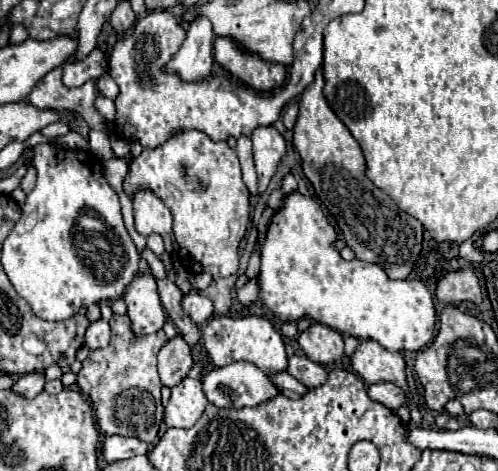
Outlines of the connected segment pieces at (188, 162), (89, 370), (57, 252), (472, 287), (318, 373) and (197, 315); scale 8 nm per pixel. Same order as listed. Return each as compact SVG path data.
M198 130L182 132L170 138L168 142L164 142L164 146L160 148L142 150L142 154L128 164L128 174L124 178L122 190L132 198L136 192L140 192L140 188L148 188L154 196L158 196L170 208L174 216L174 236L180 246L178 254L190 274L208 272L214 278L220 278L220 276L232 276L238 272L238 266L240 266L238 246L250 222L250 200L248 200L250 194L242 182L236 150L232 150L226 142L210 140L204 132L198 132Z
M114 314L110 326L112 340L108 348L90 352L90 356L82 362L82 370L78 372L76 384L84 394L90 396L98 426L104 434L134 436L144 442L154 442L164 414L160 402L162 386L156 368L156 356L160 348L168 342L168 338L164 330L148 336L136 336L126 314Z
M38 144L32 148L32 160L24 166L36 168L36 186L22 206L22 218L2 246L2 266L14 290L42 320L66 320L78 314L82 306L120 298L124 288L138 274L140 256L124 228L118 194L102 174L102 162L90 152Z
M462 268L458 272L448 272L440 278L436 286L436 296L444 303L456 304L472 302L476 306L482 304L482 292L478 276L472 268Z
M298 354L288 358L288 374L308 388L318 388L328 378L328 372L324 370L324 366L312 362L306 356L298 356Z
M192 292L192 294L184 296L182 298L182 308L196 324L206 322L214 314L212 300L208 296L204 296L204 294L198 294L198 292Z

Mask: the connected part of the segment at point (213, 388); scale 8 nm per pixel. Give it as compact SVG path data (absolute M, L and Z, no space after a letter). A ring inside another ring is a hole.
M236 362L224 368L214 368L210 370L204 380L204 394L206 398L216 404L218 408L256 408L258 404L272 400L274 396L280 394L280 390L276 388L276 384L272 384L272 380L254 364L248 362Z

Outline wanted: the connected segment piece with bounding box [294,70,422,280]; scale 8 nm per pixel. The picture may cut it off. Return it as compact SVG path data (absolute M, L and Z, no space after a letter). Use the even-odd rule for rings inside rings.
M318 70L314 82L300 96L300 112L294 126L294 146L302 158L302 170L312 182L320 202L336 220L346 246L352 248L356 258L366 264L382 266L388 278L404 280L420 256L422 224L406 212L402 222L394 200L366 178L364 154L348 128L328 106L322 88L324 76L322 70Z

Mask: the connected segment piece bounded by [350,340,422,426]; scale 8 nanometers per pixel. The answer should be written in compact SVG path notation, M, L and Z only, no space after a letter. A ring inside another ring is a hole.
M358 340L358 348L350 356L350 368L358 374L366 384L374 382L394 382L404 390L405 398L410 399L410 425L422 426L422 414L413 400L406 382L404 358L400 352L388 352L374 340Z

